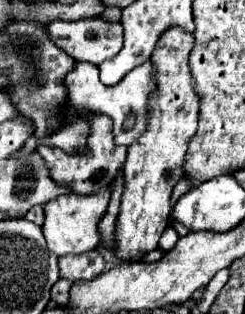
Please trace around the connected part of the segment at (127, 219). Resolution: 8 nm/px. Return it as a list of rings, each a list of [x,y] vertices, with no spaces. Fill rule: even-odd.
[[[171,26],[159,38],[151,58],[157,66],[157,82],[161,82],[161,98],[153,106],[149,130],[127,152],[125,194],[121,196],[121,210],[117,222],[117,254],[127,260],[139,260],[145,252],[157,248],[163,230],[169,224],[171,194],[175,184],[183,178],[185,154],[199,124],[201,96],[195,90],[195,80],[189,70],[189,54],[193,52],[195,36],[179,26]]]

